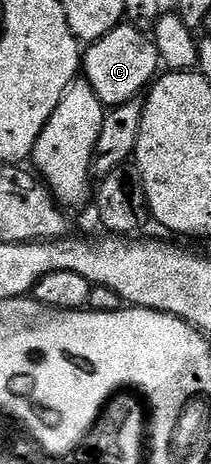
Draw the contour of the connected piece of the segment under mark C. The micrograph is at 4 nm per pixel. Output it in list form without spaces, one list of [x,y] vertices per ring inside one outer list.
[[[123,24],[108,32],[108,36],[85,47],[82,70],[103,106],[123,106],[125,102],[135,101],[155,81],[160,70],[158,49],[154,47],[153,37],[145,29]]]

